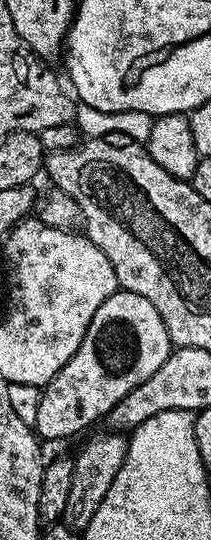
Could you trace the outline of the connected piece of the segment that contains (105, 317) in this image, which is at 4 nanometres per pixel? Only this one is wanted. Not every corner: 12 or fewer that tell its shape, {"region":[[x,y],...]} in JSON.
{"region":[[118,289],[41,391],[37,437],[105,419],[171,353],[144,296]]}

